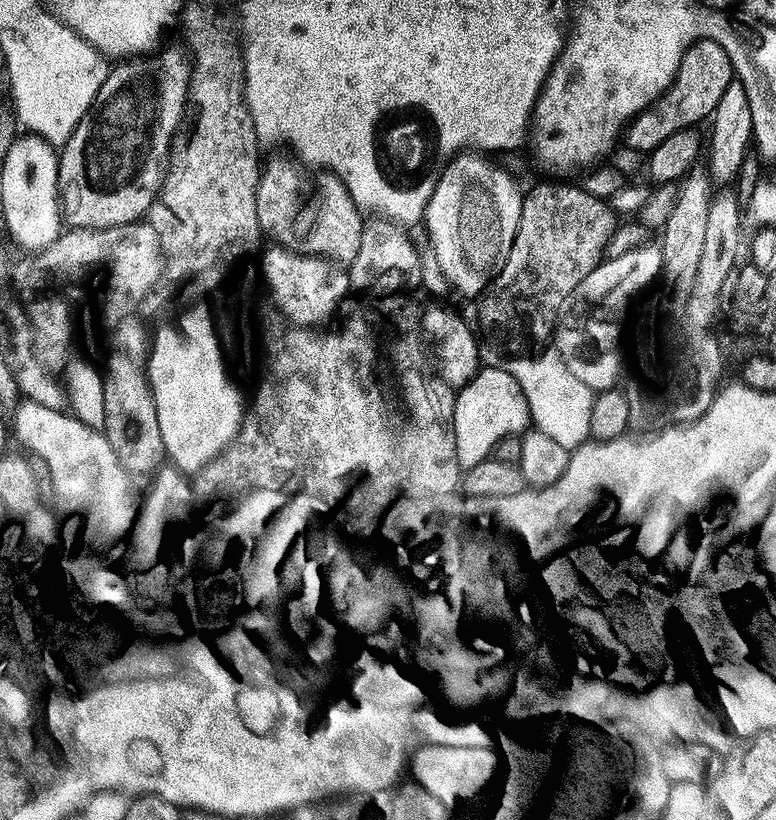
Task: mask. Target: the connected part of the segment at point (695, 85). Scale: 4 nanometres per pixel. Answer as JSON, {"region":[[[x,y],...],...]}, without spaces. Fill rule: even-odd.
{"region":[[[715,38],[691,41],[684,48],[683,55],[680,56],[678,67],[674,72],[674,79],[668,84],[663,95],[655,101],[654,106],[644,108],[627,125],[629,146],[637,148],[643,154],[650,153],[664,138],[675,134],[682,128],[679,116],[683,108],[685,125],[692,126],[699,116],[707,117],[715,110],[718,98],[730,86],[733,76],[732,65],[728,62],[726,50],[722,50],[722,46]],[[655,106],[656,108],[654,108]]]}

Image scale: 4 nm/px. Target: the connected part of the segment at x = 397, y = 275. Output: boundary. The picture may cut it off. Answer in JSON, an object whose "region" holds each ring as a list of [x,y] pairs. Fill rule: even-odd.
{"region":[[[372,218],[360,229],[360,241],[346,271],[353,289],[377,288],[387,294],[400,294],[403,288],[420,288],[420,252],[402,229],[388,218]]]}

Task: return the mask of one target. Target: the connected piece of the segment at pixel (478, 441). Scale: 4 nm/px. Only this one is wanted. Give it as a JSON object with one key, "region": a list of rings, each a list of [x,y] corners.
{"region":[[[481,367],[476,376],[457,391],[452,415],[452,436],[461,469],[487,459],[493,445],[503,437],[521,435],[530,423],[529,404],[511,369]]]}

